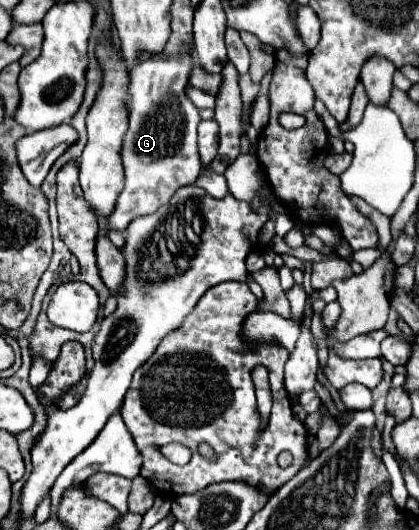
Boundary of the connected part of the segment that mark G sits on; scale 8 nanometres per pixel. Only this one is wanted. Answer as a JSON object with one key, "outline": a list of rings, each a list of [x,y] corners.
{"outline":[[[184,52],[174,58],[142,60],[130,68],[130,128],[122,146],[126,182],[110,214],[108,230],[126,230],[134,218],[152,214],[158,206],[166,204],[178,188],[194,184],[200,176],[202,162],[196,144],[200,116],[198,108],[184,94],[192,66],[192,54]]]}

